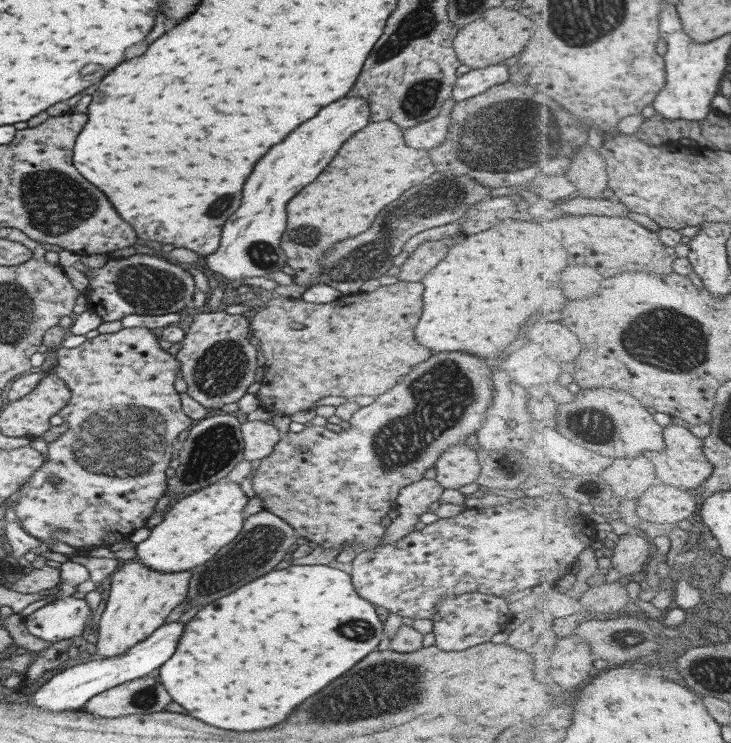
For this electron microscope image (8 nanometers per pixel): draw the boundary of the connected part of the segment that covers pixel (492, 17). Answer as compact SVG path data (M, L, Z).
M504 7L487 8L477 20L458 29L453 38L452 48L460 64L465 64L471 69L485 68L489 64L499 64L499 62L513 63L526 46L531 34L533 34L533 22L518 10Z

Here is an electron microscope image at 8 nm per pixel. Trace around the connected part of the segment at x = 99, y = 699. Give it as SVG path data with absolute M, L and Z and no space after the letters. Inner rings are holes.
M141 676L95 694L83 704L100 717L153 714L171 702L157 676Z

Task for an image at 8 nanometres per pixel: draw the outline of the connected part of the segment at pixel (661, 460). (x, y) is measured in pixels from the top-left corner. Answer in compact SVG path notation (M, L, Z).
M669 424L664 428L665 448L655 452L651 460L657 462L656 474L664 485L675 485L689 490L697 488L714 473L713 463L709 462L702 438L697 438L689 427L684 428L677 424Z

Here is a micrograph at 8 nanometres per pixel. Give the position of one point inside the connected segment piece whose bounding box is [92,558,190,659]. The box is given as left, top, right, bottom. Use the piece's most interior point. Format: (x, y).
(139, 599)

